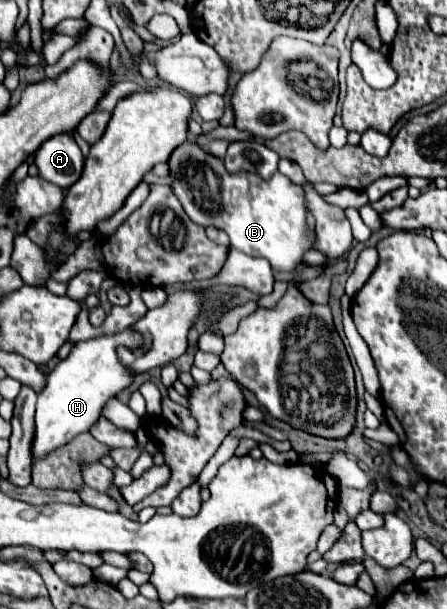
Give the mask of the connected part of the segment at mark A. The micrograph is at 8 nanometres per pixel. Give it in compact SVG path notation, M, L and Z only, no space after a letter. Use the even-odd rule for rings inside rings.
M64 132L48 138L36 150L34 164L44 180L60 188L70 188L82 174L84 154L74 136Z

